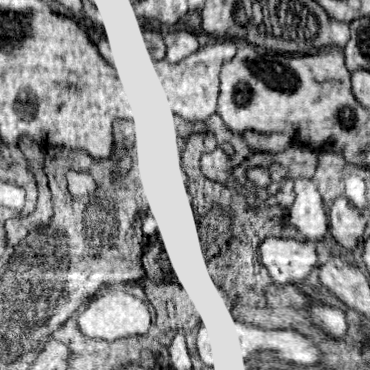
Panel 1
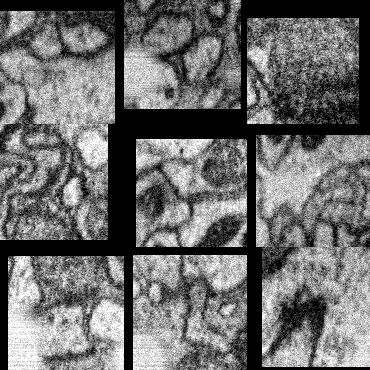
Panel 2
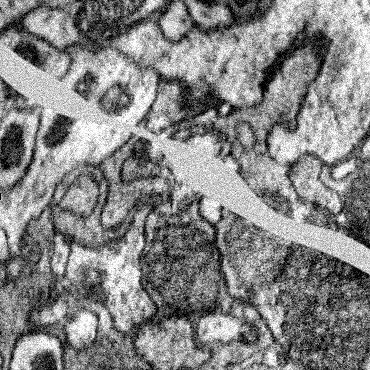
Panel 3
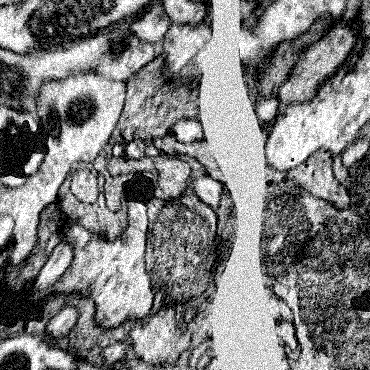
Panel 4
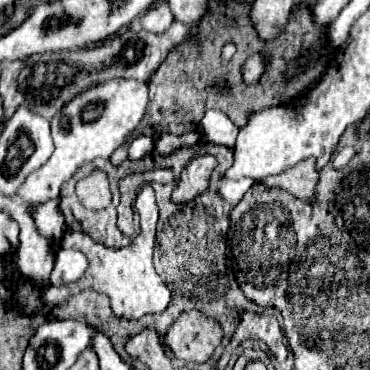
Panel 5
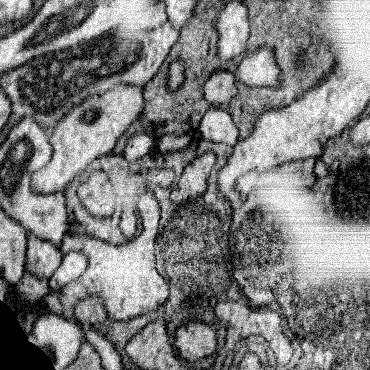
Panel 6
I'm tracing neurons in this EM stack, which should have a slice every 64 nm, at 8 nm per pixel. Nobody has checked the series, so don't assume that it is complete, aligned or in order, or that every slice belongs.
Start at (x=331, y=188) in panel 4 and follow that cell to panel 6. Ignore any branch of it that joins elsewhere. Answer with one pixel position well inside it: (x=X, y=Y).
(x=297, y=175)

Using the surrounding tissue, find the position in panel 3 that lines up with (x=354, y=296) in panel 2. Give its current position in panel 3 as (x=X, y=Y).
(x=344, y=44)

